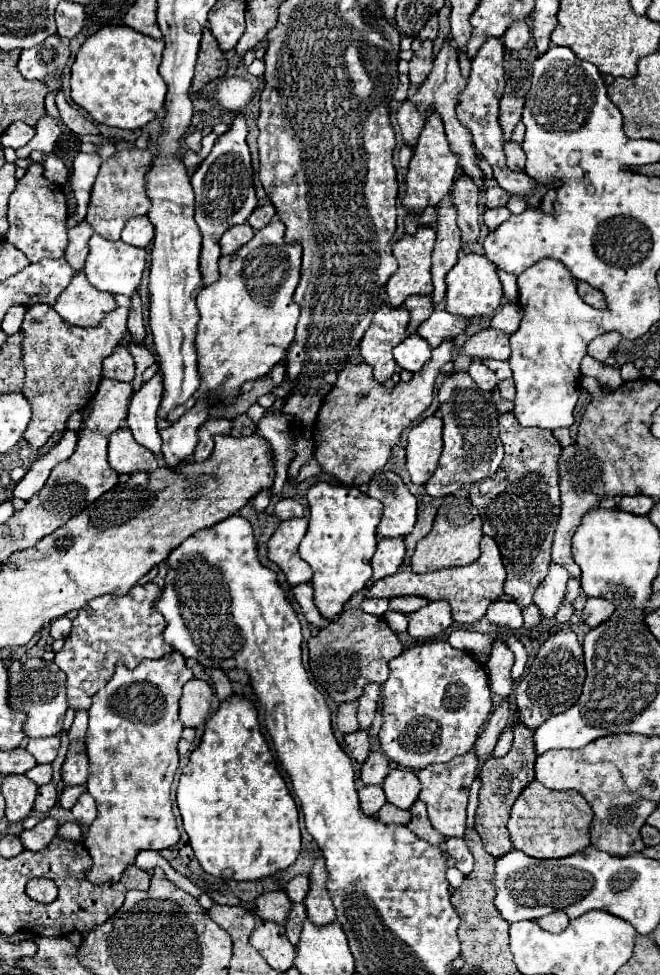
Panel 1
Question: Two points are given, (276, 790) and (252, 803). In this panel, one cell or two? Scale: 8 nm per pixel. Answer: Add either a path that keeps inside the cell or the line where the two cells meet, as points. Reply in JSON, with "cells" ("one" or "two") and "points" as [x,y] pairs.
{"cells":"one","points":[[259,798]]}

